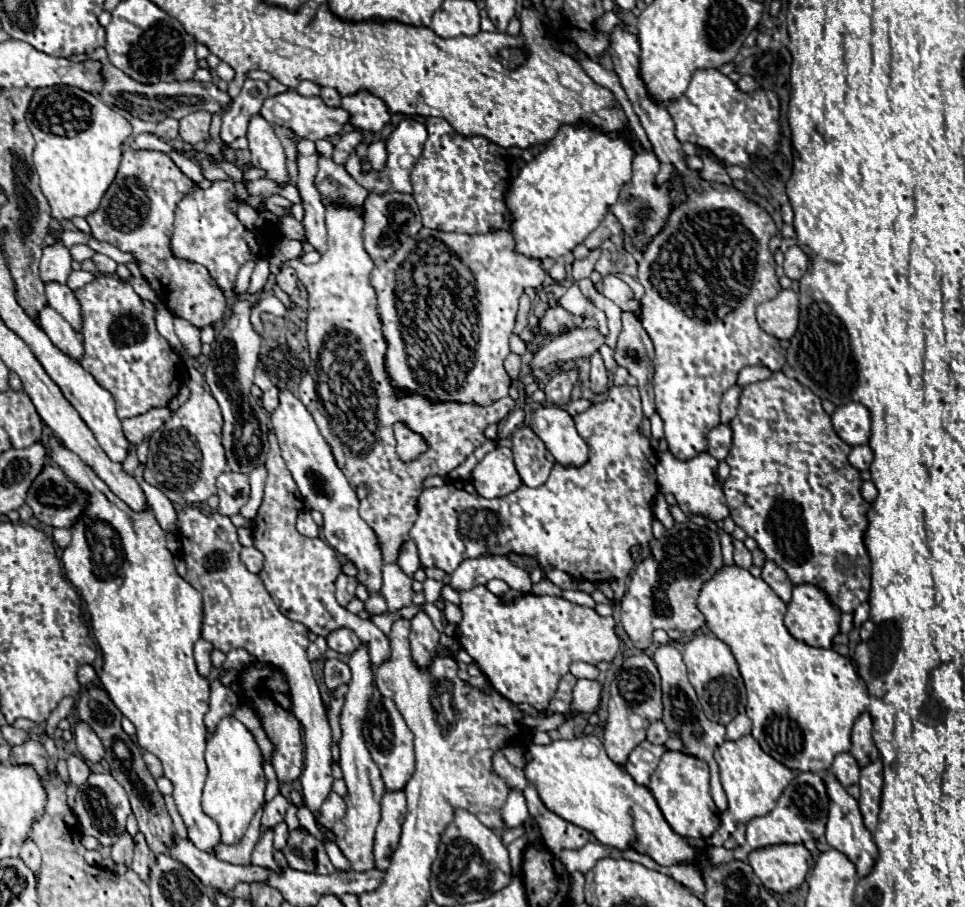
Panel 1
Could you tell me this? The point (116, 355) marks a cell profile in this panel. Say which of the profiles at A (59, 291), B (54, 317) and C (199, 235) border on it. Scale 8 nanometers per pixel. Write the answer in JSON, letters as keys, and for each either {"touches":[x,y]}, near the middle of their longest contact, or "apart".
{"A":{"touches":[80,310]},"B":{"touches":[82,345]},"C":"apart"}

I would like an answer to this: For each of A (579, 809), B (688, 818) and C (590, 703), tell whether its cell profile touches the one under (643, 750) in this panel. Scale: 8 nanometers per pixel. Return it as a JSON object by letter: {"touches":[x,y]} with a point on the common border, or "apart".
{"A":{"touches":[634,780]},"B":{"touches":[656,767]},"C":"apart"}

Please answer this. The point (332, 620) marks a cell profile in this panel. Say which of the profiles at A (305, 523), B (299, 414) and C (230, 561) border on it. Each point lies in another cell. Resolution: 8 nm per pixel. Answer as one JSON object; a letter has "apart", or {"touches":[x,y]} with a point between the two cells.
{"A":{"touches":[299,531]},"B":{"touches":[287,467]},"C":{"touches":[278,607]}}

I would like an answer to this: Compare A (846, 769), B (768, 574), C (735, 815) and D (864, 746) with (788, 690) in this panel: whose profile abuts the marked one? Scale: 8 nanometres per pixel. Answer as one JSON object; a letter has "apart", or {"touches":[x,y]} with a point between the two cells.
{"A":{"touches":[834,758]},"B":{"touches":[772,590]},"C":{"touches":[771,755]},"D":{"touches":[852,728]}}

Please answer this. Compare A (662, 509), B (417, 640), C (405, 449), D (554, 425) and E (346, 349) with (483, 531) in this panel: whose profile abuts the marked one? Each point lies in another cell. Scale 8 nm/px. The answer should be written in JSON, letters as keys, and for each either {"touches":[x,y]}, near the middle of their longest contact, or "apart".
{"A":{"touches":[652,504]},"B":"apart","C":"apart","D":{"touches":[586,445]},"E":{"touches":[417,513]}}

